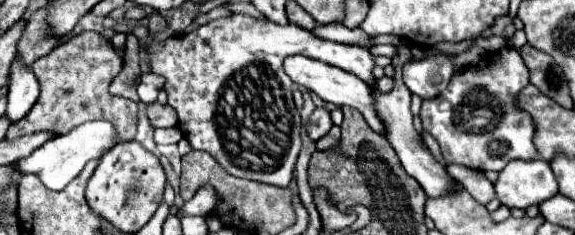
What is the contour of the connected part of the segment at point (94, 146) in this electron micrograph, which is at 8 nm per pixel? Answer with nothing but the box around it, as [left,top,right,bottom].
[17,120,119,190]

